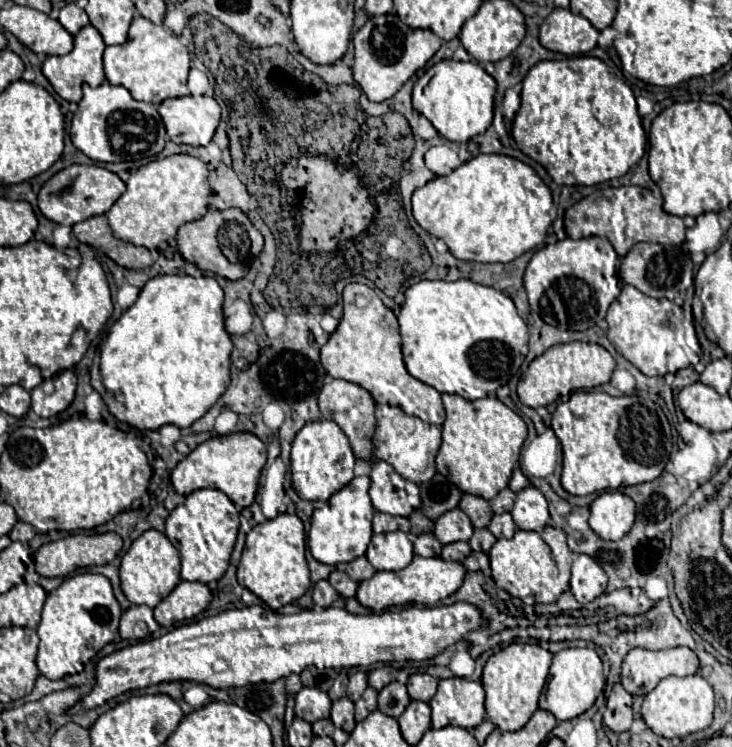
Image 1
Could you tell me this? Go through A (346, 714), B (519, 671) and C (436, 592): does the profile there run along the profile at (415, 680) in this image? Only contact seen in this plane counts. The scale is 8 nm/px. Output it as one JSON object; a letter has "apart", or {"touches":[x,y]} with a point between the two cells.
{"A":"apart","B":"apart","C":"apart"}

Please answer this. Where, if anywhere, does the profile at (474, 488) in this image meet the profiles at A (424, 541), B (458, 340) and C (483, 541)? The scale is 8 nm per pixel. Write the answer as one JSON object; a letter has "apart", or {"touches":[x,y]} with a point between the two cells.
{"A":"apart","B":{"touches":[464,398]},"C":"apart"}

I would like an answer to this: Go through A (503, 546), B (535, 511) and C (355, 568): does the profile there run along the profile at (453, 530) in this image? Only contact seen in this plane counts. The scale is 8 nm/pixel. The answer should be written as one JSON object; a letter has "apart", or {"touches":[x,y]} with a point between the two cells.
{"A":"apart","B":"apart","C":"apart"}

